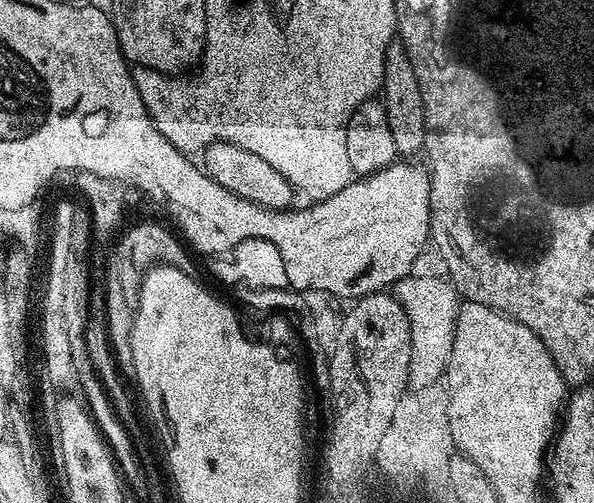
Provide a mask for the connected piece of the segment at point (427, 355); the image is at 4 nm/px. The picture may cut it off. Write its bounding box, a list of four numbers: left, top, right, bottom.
[392,274,460,386]

